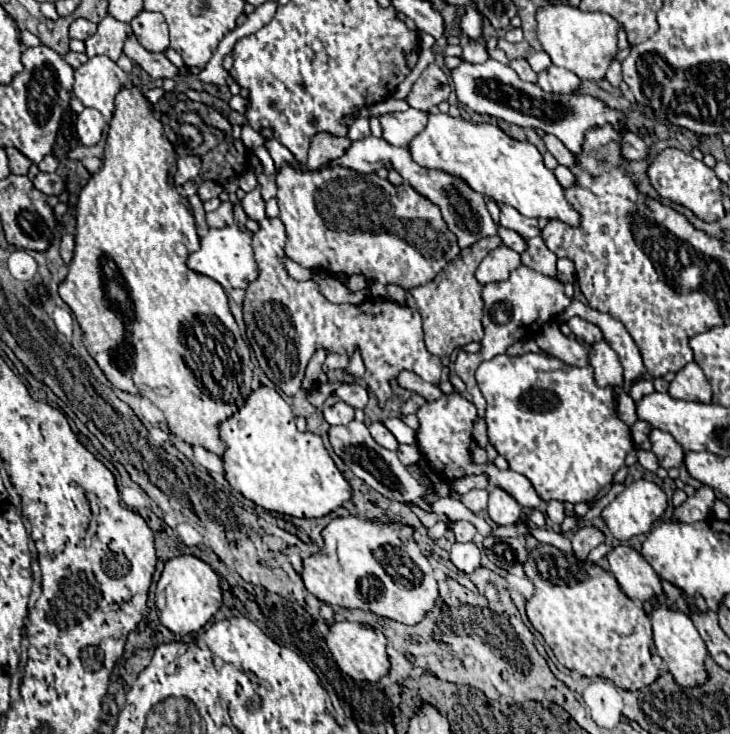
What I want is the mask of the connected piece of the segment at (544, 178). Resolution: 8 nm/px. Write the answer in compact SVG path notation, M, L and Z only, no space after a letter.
M427 114L427 126L409 142L411 158L431 170L441 170L465 180L475 192L489 196L497 204L509 204L529 218L563 220L571 226L579 224L579 214L563 196L561 184L553 172L545 168L543 156L531 142L517 142L509 138L499 126L471 124L449 114Z

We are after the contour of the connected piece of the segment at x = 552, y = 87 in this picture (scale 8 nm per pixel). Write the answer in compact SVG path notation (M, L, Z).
M549 66L547 70L539 72L539 82L537 82L545 92L553 92L553 94L569 94L569 92L577 92L581 86L581 80L559 66Z

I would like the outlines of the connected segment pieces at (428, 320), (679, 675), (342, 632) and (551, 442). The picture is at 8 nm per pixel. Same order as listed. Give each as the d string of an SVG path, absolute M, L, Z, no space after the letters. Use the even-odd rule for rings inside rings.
M499 236L483 238L477 244L465 248L453 262L449 262L435 280L431 280L425 286L417 286L407 290L405 304L409 308L415 308L423 318L423 332L425 332L425 346L435 356L449 356L455 346L459 346L459 340L467 342L479 342L483 338L483 298L481 298L481 284L475 280L475 270L479 262L493 250L495 246L501 246Z
M655 602L653 610L651 610L651 622L653 622L655 648L657 648L659 656L663 658L667 670L677 680L677 684L685 686L685 688L703 684L707 680L707 672L703 666L703 660L707 656L707 648L705 648L705 642L701 640L697 628L693 626L691 618L687 614L683 614L681 610L665 606L663 602Z
M333 622L329 626L329 634L327 634L327 646L329 652L333 654L333 660L337 662L337 666L349 674L353 680L367 680L367 682L377 682L381 676L385 676L389 672L389 656L385 652L385 636L383 632L377 632L369 626L357 624L357 622Z
M543 352L507 356L499 354L477 368L477 384L487 400L485 424L491 446L509 462L509 468L531 480L541 500L589 502L597 492L611 484L613 474L625 466L627 452L633 450L631 430L617 418L613 388L599 388L593 380L593 368L575 368Z

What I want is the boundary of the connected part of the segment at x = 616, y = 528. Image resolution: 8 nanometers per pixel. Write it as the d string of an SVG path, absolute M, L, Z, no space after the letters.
M635 480L601 512L601 516L603 516L605 524L609 526L611 534L623 542L637 534L647 534L653 528L653 524L661 520L665 508L667 508L667 496L655 482Z

